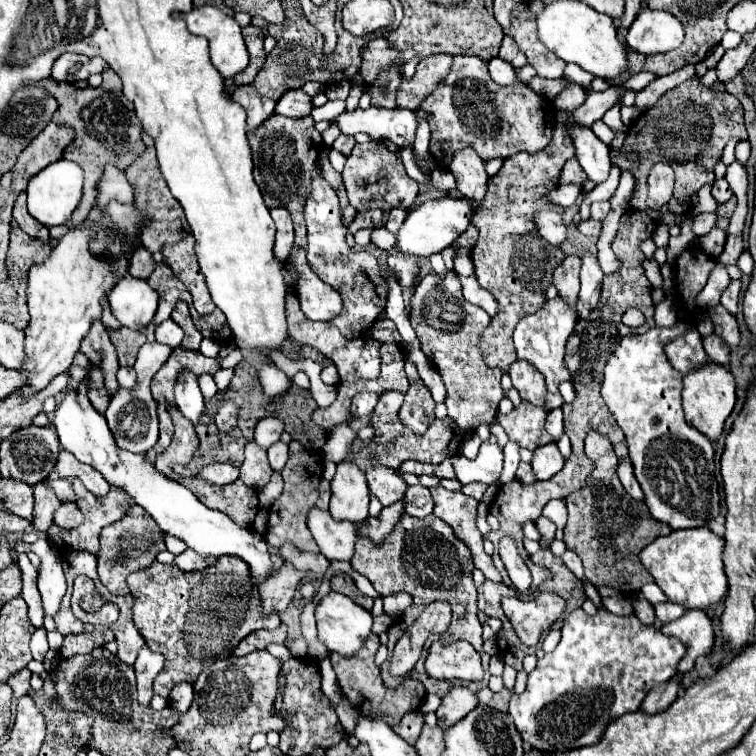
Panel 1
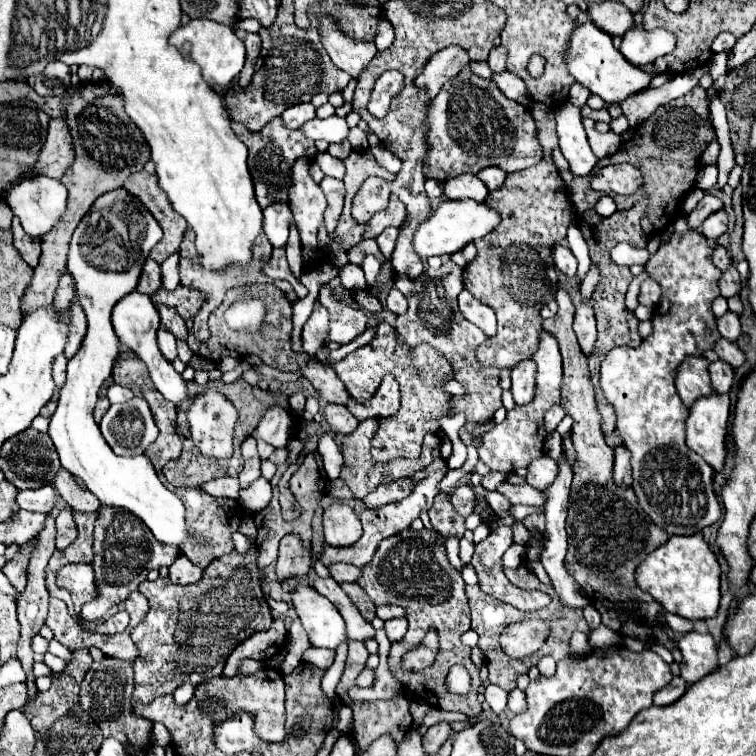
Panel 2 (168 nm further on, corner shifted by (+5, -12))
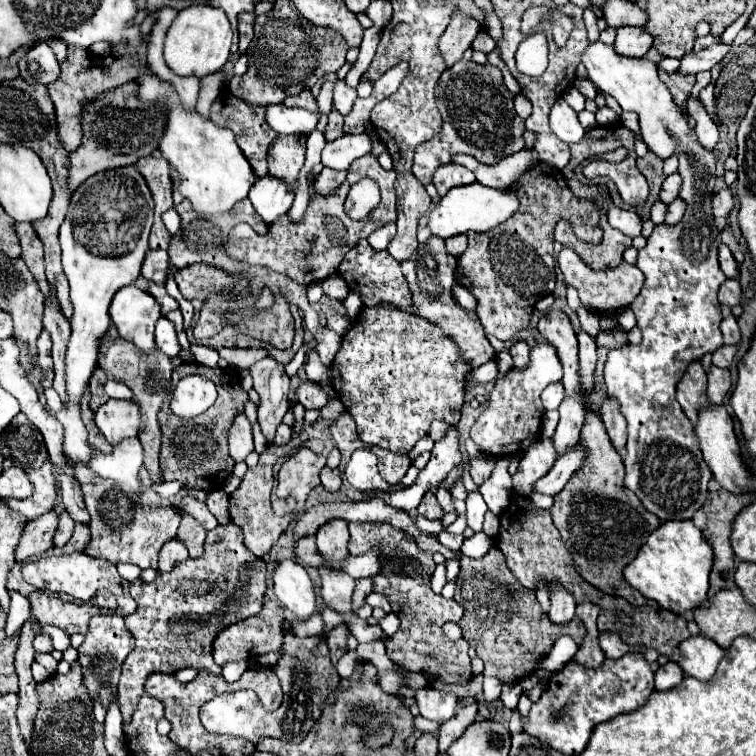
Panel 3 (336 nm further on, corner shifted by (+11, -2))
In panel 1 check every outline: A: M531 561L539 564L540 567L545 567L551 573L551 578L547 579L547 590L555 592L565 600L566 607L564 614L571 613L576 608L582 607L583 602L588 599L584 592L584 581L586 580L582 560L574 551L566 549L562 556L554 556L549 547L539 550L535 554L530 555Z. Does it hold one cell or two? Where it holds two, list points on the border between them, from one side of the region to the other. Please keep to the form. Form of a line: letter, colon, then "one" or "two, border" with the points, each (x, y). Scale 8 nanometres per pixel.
A: two, border (560, 557), (562, 563), (583, 581)

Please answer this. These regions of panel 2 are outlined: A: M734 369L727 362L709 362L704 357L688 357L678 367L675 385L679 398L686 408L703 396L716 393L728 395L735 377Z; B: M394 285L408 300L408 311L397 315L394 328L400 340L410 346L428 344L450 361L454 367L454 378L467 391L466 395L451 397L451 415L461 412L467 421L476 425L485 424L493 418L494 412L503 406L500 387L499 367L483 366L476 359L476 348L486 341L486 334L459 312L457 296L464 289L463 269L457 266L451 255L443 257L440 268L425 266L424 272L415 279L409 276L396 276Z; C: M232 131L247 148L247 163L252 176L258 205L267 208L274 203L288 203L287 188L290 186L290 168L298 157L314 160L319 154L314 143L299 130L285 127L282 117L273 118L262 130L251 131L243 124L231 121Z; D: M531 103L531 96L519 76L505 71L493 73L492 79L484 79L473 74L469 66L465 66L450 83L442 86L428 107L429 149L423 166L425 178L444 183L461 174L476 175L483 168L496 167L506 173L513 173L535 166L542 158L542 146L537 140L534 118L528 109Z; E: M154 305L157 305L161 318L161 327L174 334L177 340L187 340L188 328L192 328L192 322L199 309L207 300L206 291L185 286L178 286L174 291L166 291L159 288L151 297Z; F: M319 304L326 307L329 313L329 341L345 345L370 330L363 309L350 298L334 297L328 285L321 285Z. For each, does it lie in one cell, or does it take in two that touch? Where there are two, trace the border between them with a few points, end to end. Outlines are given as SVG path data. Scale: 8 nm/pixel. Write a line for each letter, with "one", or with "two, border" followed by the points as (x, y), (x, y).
A: two, border (711, 362), (707, 370), (714, 392)
B: one
C: one
D: two, border (490, 79), (507, 97), (522, 103), (527, 108)
E: two, border (157, 305), (160, 302), (172, 306), (186, 323)
F: one

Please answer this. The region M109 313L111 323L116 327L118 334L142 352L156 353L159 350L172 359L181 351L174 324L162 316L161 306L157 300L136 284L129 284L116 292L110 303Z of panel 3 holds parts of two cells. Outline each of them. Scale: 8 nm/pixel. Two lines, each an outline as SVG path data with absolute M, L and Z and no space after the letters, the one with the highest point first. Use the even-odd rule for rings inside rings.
M129 284L116 292L110 303L111 323L118 334L145 353L156 353L155 325L162 317L161 306L148 292Z
M164 316L160 317L155 325L155 344L159 351L171 359L181 351L175 326Z

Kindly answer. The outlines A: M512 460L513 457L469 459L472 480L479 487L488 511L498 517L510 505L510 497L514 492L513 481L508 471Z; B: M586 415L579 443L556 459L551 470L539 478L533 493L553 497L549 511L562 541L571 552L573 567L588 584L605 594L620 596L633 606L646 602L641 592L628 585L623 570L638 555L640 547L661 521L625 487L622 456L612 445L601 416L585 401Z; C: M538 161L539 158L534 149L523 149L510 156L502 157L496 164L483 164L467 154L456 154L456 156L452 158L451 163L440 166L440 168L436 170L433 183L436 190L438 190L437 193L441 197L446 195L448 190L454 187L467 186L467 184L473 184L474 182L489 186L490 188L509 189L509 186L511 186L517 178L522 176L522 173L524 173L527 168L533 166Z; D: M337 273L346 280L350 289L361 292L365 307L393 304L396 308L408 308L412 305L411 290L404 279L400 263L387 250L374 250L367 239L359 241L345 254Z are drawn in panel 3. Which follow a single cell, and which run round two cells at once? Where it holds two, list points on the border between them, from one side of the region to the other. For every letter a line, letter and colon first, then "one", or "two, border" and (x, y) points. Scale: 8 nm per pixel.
A: two, border (497, 459), (490, 475), (478, 486)
B: two, border (581, 442), (586, 450), (582, 463), (570, 476), (563, 488), (553, 497)
C: two, border (451, 163), (456, 162), (464, 165), (477, 181)
D: one

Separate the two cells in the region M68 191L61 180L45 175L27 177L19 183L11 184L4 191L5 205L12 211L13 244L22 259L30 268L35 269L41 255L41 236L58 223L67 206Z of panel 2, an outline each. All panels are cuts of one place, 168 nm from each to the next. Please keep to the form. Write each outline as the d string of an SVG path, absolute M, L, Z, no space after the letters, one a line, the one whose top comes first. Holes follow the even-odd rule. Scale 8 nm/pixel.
M45 175L27 177L19 183L11 184L4 191L5 205L9 206L13 217L18 218L26 234L41 237L50 231L63 216L67 206L68 191L61 180Z
M12 218L11 232L13 232L13 244L16 250L20 252L22 259L26 261L26 264L30 268L35 269L39 264L39 258L41 255L41 237L29 236L24 232L18 218Z

